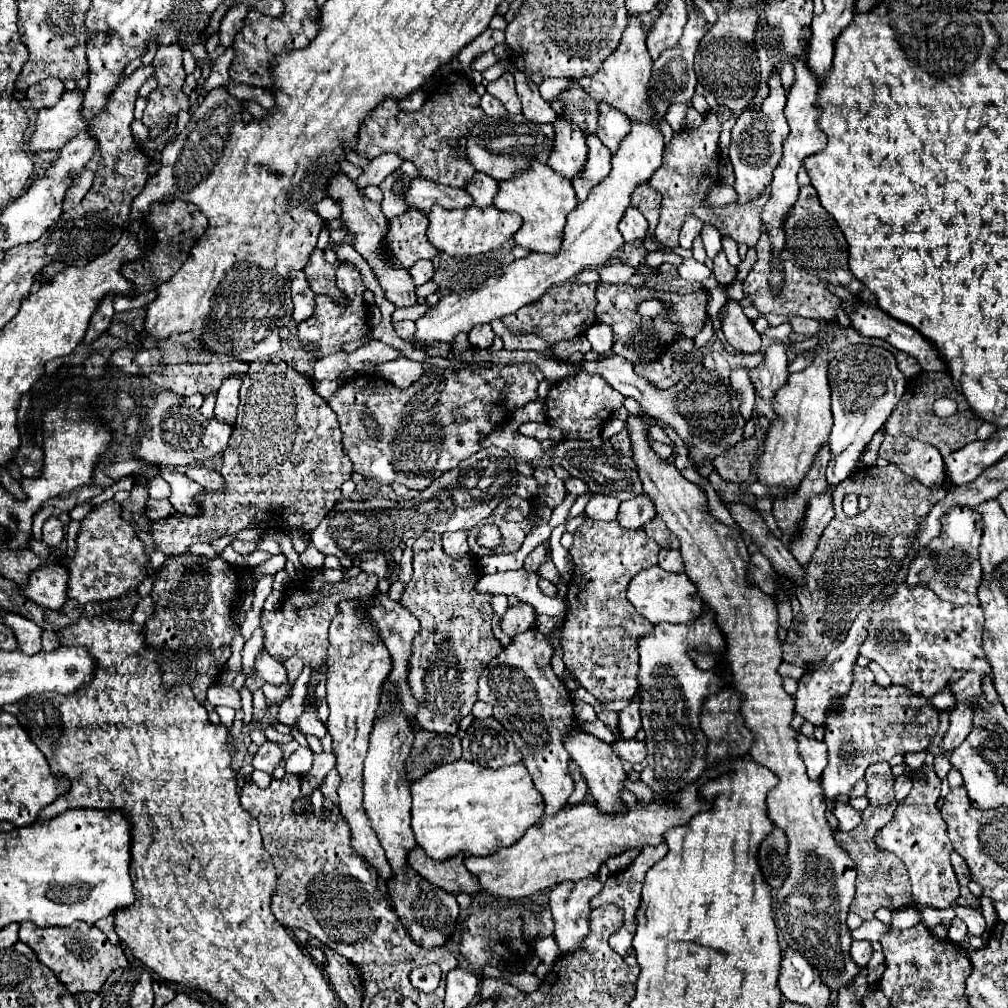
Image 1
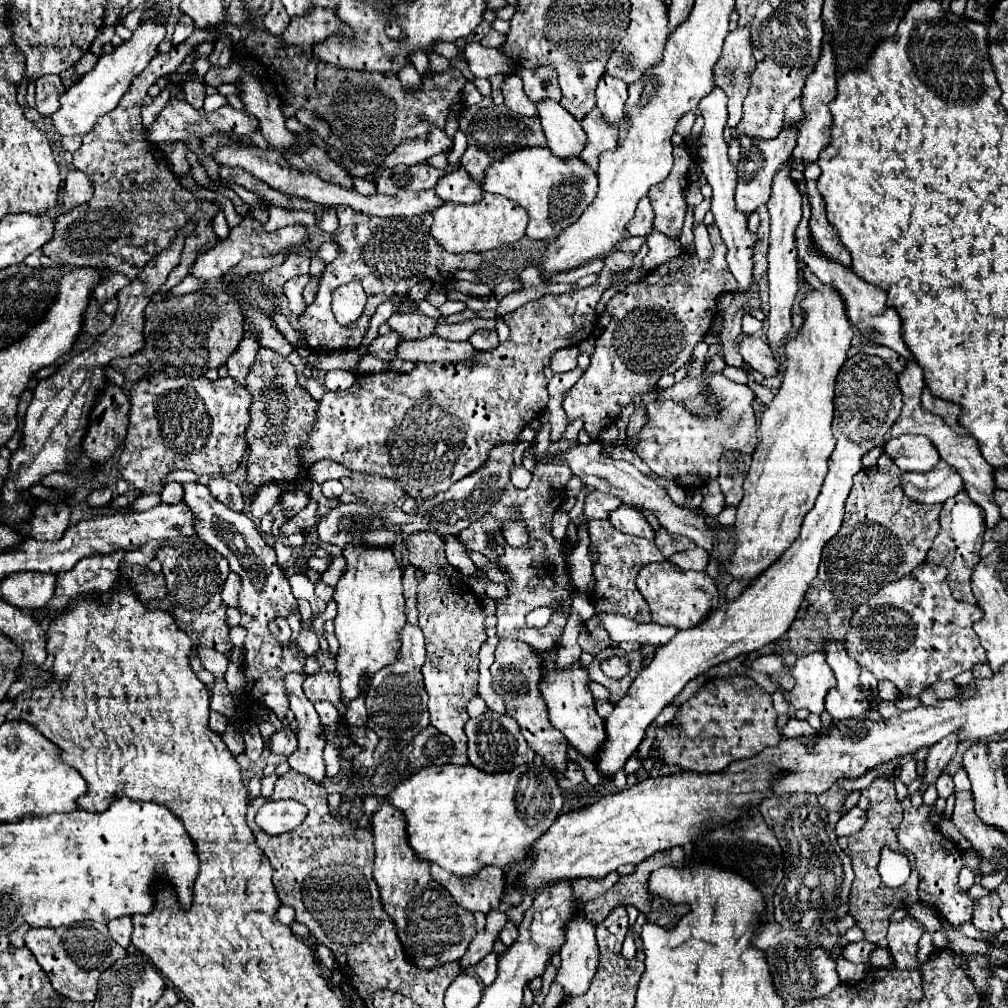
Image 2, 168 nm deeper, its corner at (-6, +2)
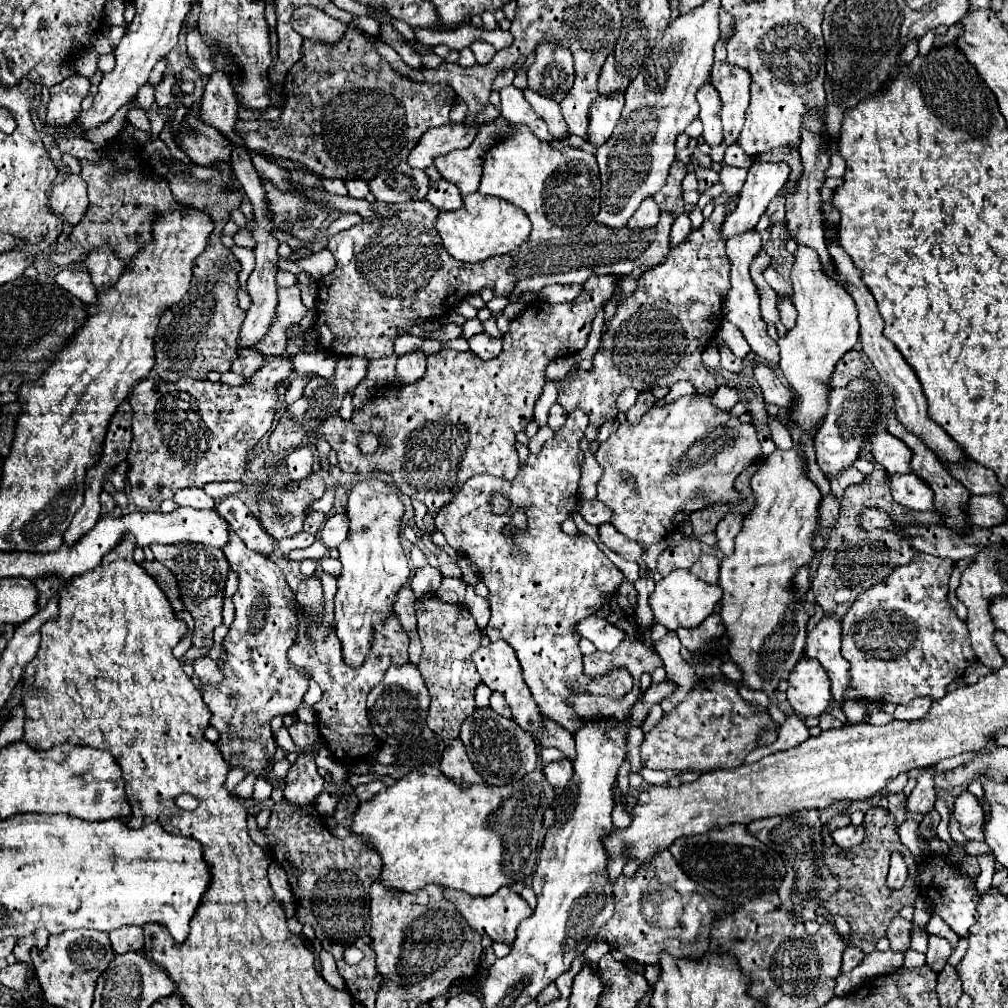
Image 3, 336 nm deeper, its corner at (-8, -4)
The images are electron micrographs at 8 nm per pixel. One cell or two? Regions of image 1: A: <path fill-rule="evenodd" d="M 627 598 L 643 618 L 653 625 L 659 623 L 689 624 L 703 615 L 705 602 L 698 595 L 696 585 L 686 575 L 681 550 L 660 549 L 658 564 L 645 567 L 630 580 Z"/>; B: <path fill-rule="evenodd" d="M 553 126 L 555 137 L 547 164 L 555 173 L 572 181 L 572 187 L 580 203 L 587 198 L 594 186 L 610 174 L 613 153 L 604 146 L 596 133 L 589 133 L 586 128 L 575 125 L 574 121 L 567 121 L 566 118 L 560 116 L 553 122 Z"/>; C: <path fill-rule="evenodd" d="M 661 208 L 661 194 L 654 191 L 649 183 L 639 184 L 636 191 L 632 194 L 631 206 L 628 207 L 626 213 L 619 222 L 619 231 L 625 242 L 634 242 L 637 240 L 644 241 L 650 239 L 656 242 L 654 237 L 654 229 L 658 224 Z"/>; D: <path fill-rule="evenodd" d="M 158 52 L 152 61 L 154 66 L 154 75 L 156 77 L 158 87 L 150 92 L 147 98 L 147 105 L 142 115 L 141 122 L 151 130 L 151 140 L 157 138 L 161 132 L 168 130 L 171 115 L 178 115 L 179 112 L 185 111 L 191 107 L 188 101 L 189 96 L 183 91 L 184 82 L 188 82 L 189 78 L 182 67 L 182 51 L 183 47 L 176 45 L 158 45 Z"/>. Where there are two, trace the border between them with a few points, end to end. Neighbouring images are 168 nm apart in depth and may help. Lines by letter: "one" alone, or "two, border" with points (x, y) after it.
A: two, border (657, 565), (667, 571), (684, 571)
B: two, border (583, 128), (582, 132), (587, 150), (585, 163), (580, 171), (570, 180)
C: two, border (631, 205), (647, 221), (647, 238)
D: one

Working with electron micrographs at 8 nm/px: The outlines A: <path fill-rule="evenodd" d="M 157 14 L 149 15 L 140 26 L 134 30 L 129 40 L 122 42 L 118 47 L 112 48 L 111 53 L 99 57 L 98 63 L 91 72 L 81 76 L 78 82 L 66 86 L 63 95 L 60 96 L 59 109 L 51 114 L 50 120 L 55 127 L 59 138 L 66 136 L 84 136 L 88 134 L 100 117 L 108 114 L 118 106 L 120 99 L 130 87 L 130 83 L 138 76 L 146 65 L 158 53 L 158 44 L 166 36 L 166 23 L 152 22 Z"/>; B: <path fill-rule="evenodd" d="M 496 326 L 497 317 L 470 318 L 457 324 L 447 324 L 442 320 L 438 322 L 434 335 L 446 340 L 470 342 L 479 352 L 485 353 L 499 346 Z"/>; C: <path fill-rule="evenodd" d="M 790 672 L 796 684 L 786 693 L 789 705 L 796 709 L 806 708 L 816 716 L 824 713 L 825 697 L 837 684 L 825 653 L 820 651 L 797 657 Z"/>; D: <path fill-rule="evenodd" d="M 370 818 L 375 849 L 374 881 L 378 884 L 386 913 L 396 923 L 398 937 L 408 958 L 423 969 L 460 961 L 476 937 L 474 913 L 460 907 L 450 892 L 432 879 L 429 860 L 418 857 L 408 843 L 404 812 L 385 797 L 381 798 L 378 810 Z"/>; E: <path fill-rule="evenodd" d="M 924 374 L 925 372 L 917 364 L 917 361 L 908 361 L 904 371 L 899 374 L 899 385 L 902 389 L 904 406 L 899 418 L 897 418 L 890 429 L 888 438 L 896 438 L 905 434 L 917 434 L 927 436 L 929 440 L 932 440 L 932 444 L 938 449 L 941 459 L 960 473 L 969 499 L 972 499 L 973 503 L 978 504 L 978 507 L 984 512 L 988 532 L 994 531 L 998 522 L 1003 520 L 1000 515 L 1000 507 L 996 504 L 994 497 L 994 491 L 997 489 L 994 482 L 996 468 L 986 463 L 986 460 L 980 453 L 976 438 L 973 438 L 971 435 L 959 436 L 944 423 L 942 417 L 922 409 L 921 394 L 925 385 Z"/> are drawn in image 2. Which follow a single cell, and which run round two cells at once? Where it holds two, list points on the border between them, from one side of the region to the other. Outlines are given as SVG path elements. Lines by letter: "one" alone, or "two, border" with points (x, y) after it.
A: one
B: two, border (494, 330), (486, 328), (477, 329), (467, 340)
C: one
D: one
E: one

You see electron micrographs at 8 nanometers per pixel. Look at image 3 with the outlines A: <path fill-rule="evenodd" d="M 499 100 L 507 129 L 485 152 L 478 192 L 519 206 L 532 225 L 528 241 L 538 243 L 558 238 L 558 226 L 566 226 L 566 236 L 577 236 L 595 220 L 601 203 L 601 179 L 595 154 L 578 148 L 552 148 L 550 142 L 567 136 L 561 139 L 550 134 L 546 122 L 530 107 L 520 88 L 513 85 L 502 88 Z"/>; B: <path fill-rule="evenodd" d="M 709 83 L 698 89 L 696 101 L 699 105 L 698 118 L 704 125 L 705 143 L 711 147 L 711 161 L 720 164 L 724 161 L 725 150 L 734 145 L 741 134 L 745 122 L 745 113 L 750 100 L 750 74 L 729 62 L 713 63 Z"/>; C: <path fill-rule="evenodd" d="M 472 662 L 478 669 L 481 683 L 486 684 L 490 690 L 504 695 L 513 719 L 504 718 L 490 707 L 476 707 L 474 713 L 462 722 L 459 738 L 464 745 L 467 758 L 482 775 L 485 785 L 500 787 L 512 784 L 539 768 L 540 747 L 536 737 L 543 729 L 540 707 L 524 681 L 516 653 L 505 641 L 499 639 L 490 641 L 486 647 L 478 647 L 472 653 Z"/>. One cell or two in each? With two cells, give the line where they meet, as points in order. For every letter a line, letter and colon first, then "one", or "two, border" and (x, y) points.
A: two, border (507, 123), (523, 123), (538, 137), (549, 142)
B: two, border (710, 82), (717, 91), (721, 102), (718, 116), (722, 136), (718, 144), (711, 147)
C: two, border (512, 719), (524, 729), (535, 738)

